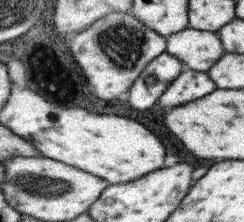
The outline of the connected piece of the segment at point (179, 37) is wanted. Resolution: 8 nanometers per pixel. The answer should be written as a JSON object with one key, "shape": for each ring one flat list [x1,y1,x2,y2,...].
{"shape":[[189,27,169,35,166,38,165,49,165,52,175,56,185,69,205,73,225,52,216,33,199,31]]}

